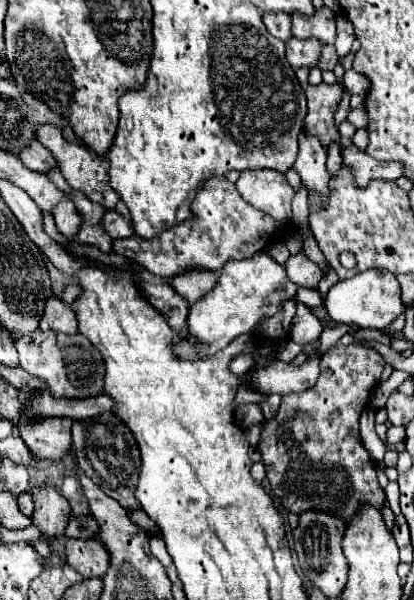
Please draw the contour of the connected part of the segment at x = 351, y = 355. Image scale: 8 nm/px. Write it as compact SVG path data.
M355 344L331 348L319 362L325 372L315 388L285 396L279 414L265 422L259 450L273 494L285 510L299 514L317 508L351 520L361 502L383 508L385 492L359 438L359 416L371 398L371 388L379 384L383 366L383 358L371 348Z

